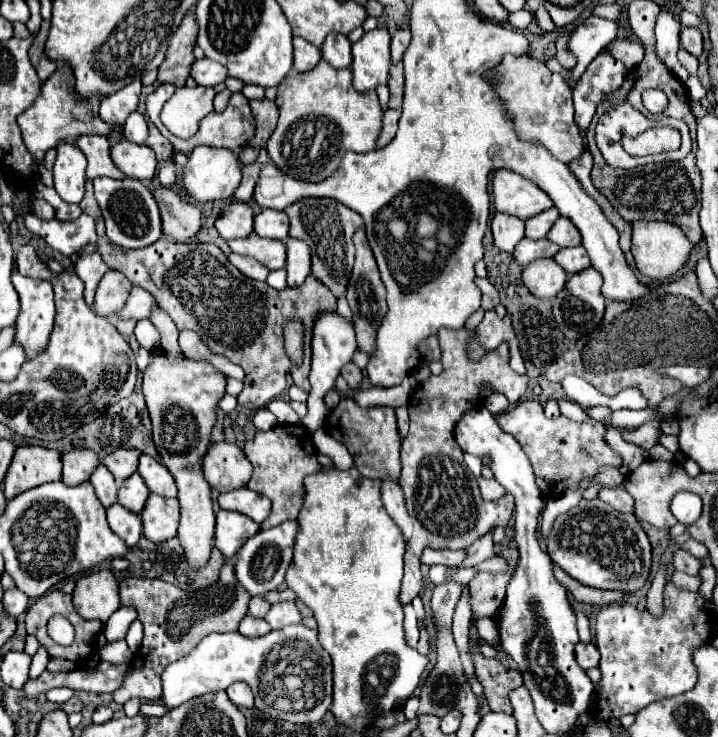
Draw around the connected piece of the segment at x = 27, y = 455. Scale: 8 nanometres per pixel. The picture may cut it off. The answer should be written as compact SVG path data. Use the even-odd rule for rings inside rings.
M20 445L4 477L4 497L12 499L42 483L62 477L62 453L34 445Z

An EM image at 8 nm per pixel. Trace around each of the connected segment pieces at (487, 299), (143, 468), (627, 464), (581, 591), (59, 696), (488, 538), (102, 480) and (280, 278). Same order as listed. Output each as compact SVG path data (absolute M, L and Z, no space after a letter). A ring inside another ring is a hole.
M476 277L474 281L476 281L478 289L482 291L482 307L484 309L494 309L500 303L500 295L494 289L494 285L488 279L480 279L480 277Z
M140 455L138 473L142 475L150 493L156 493L162 497L176 497L176 493L178 493L176 483L174 483L170 471L166 471L158 459L154 459L150 455Z
M608 429L606 431L606 441L608 445L622 457L622 465L620 465L620 473L626 477L630 475L638 465L642 465L650 455L646 449L634 445L634 443L626 443L620 435L618 429Z
M554 565L554 573L556 573L556 579L572 593L572 597L580 603L588 603L588 605L610 605L610 603L618 603L624 599L622 593L618 591L600 591L600 589L590 589L582 583L578 583L576 579L572 579L566 571L562 571L558 565Z
M52 689L46 693L48 695L48 701L54 701L54 703L66 703L70 697L74 697L74 691L72 689Z
M492 533L490 535L484 535L482 539L474 541L468 549L466 549L466 559L462 563L462 567L472 567L472 565L478 565L486 559L494 557L494 543L492 543Z
M98 465L98 471L94 471L94 475L90 477L90 483L94 485L96 495L98 495L98 499L100 499L100 503L104 507L110 507L110 505L114 505L118 501L116 499L116 493L118 493L116 481L114 481L114 477L110 475L110 471L104 465Z
M284 269L270 271L270 275L268 275L266 283L268 283L272 289L276 289L276 291L280 291L280 289L286 289L286 271L284 271Z

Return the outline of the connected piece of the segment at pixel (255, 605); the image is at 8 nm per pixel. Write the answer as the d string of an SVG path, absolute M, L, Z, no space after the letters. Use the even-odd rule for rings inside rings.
M252 597L248 613L254 617L264 617L268 613L268 609L270 609L270 603L264 597Z

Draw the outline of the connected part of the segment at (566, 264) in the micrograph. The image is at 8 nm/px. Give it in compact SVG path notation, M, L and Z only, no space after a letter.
M578 245L578 247L568 247L568 249L560 249L560 251L554 255L554 261L556 261L558 265L562 265L568 275L580 273L580 271L584 271L584 269L590 267L590 257L586 255L586 249L584 249L582 245Z

